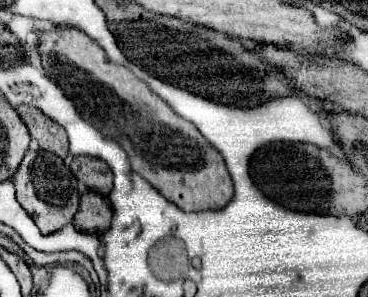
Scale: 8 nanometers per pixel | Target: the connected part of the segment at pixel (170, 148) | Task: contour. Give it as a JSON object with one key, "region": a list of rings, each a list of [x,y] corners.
{"region":[[[70,27],[38,33],[36,49],[44,71],[52,73],[52,79],[74,101],[80,115],[106,137],[120,141],[130,157],[132,169],[168,201],[182,211],[222,209],[230,203],[234,185],[222,155],[190,121],[178,117],[164,105],[164,101],[156,97],[144,81],[130,73],[128,67],[108,61],[104,51],[90,41],[90,37]]]}

